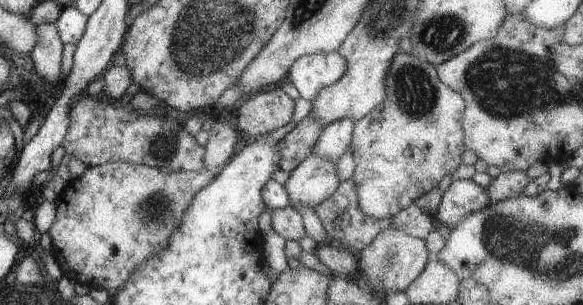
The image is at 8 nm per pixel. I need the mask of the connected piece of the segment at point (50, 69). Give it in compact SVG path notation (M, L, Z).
M51 23L36 27L37 44L31 51L33 66L45 82L61 80L60 68L64 42L60 39L56 26Z

